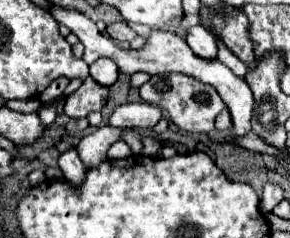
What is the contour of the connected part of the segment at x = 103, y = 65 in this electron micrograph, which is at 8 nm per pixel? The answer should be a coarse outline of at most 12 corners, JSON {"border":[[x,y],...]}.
{"border":[[100,58],[90,64],[90,76],[104,86],[118,80],[112,60]]}

